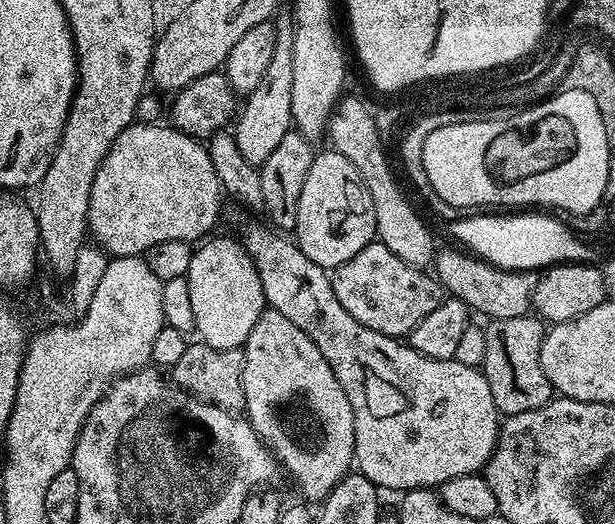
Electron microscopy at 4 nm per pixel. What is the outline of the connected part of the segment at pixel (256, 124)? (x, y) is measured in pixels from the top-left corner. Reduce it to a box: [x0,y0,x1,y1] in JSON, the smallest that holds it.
[233,23,293,165]

